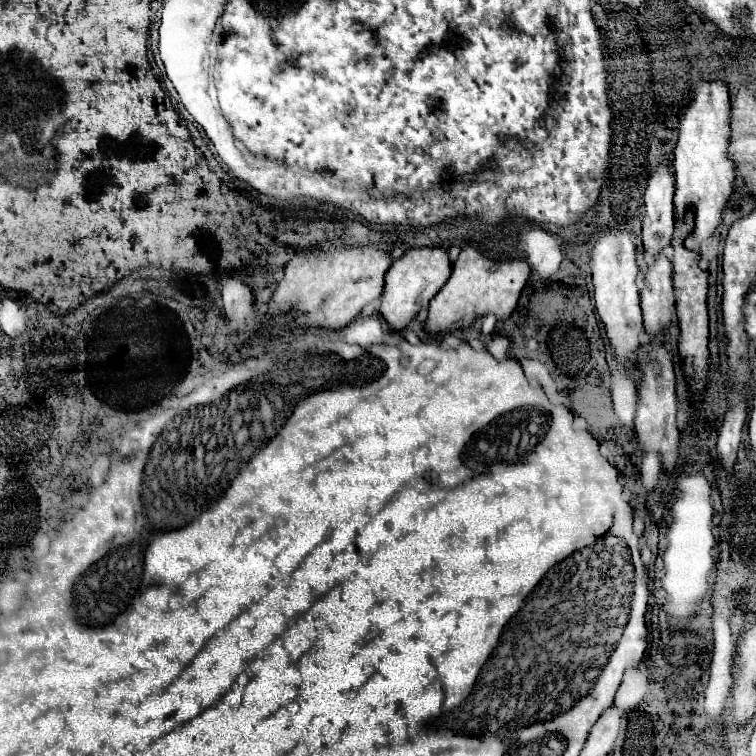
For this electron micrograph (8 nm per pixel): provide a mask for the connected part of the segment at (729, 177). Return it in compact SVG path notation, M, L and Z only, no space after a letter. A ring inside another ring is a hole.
M702 81L696 89L692 105L686 109L680 123L680 137L674 149L674 219L682 221L686 209L694 209L694 231L686 235L684 247L700 251L700 245L714 235L722 221L724 207L732 195L734 163L728 155L730 143L730 97L722 81Z

